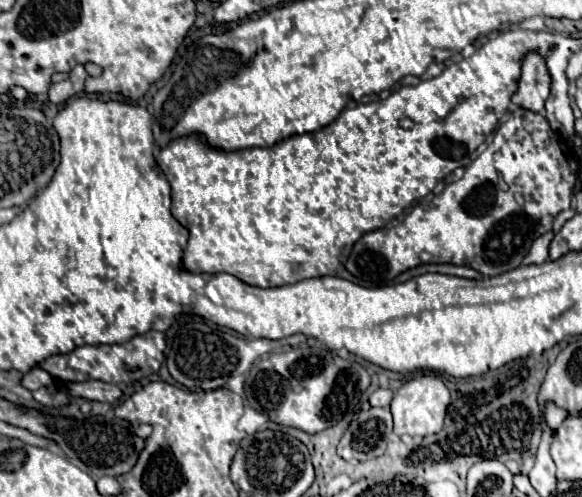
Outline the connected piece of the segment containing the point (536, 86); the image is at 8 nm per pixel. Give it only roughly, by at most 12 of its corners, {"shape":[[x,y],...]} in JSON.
{"shape":[[530,53],[512,97],[522,109],[544,115],[550,77],[544,59]]}

